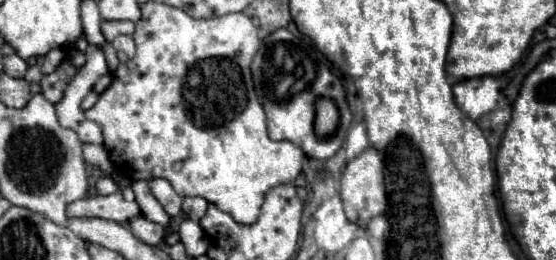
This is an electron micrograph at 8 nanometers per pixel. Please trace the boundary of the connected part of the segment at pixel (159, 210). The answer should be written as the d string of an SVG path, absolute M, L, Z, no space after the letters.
M135 181L131 185L131 189L135 193L135 199L137 199L137 205L139 205L143 217L147 217L153 223L159 223L159 225L167 227L169 217L167 217L167 213L163 213L163 205L159 205L159 201L155 201L155 197L151 197L147 181Z

